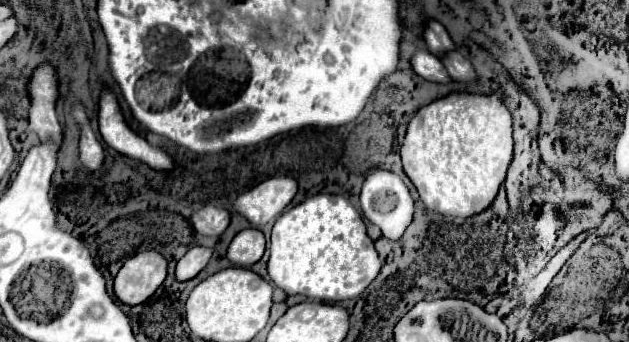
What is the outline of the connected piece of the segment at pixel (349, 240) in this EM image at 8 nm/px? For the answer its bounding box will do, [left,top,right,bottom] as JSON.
[267,194,381,302]

